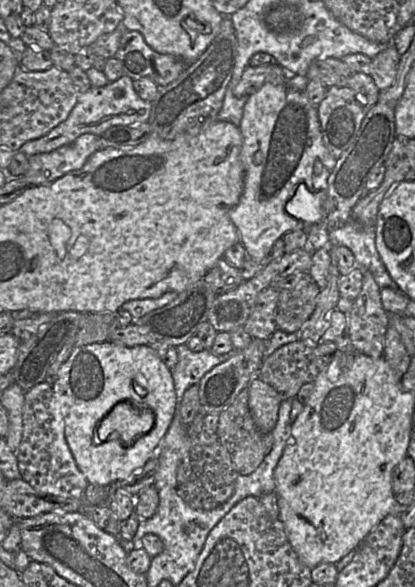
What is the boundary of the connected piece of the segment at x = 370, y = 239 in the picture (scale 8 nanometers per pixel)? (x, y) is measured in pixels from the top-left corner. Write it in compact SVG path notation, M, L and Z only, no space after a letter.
M350 220L343 227L329 232L329 241L332 245L349 248L357 266L370 271L381 289L398 289L376 248L375 226L364 227Z

